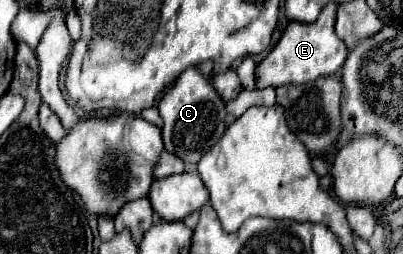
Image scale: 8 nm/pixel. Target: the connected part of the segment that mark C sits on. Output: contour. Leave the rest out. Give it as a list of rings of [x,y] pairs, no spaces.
[[[197,67],[185,69],[177,81],[167,89],[157,105],[163,119],[161,135],[165,151],[179,157],[183,163],[199,163],[199,159],[221,139],[225,133],[225,101],[215,91],[213,83],[205,79]]]

